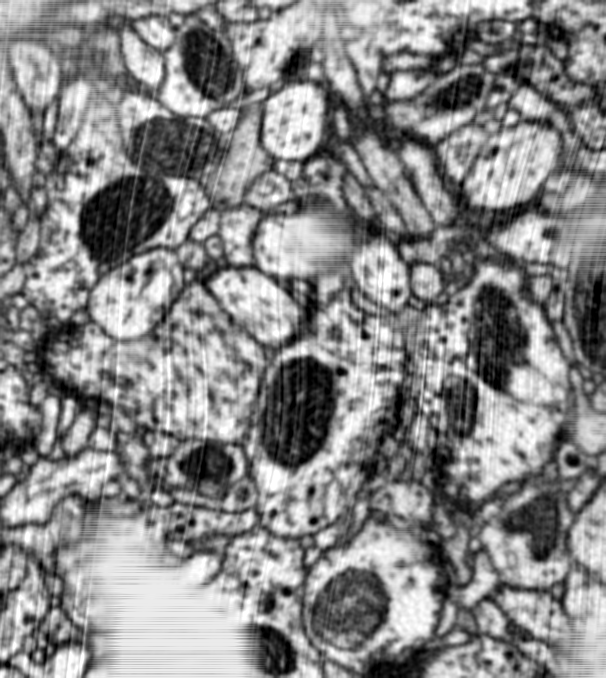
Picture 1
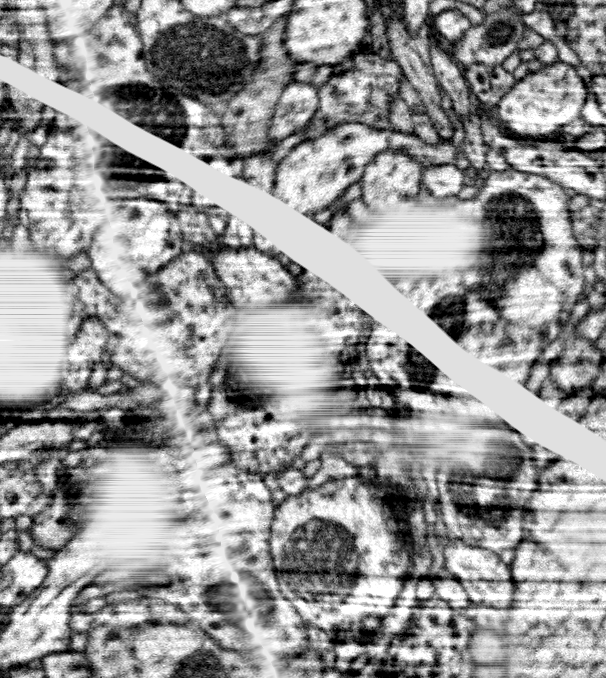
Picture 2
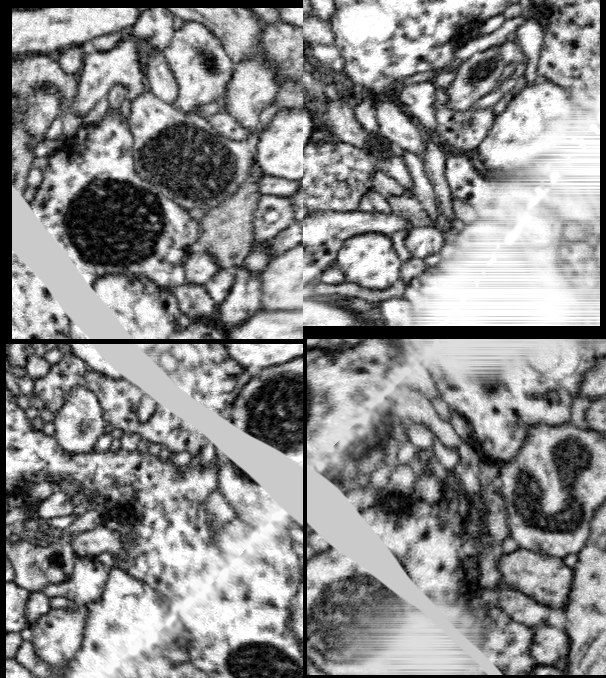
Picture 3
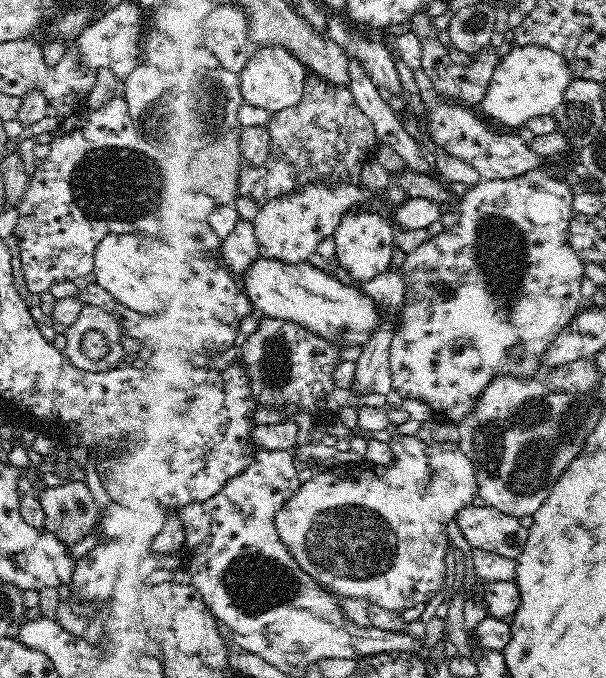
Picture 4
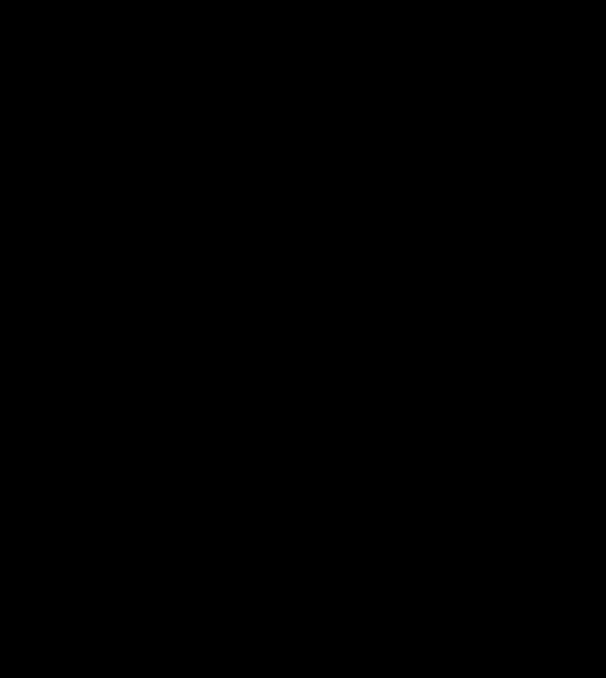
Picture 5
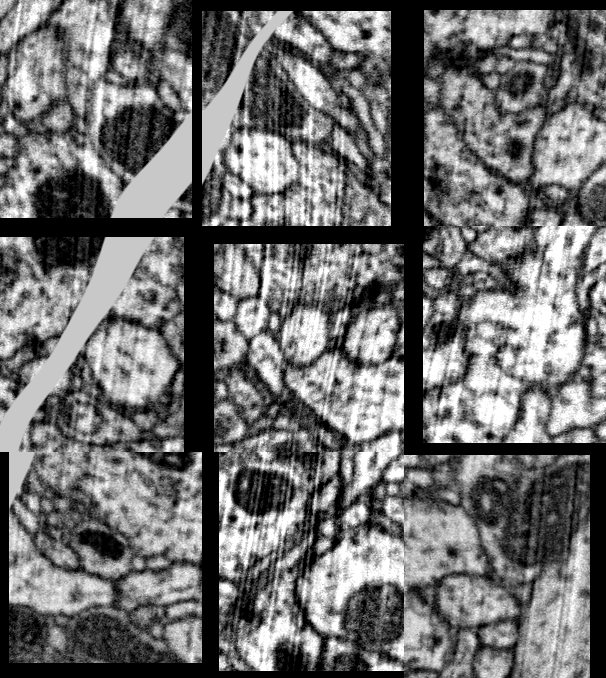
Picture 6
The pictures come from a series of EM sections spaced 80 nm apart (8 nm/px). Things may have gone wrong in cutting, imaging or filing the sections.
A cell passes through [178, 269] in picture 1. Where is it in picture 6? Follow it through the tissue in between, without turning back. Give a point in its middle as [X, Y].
[130, 358]

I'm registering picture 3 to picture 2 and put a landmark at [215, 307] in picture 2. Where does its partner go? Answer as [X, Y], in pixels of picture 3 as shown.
[218, 364]

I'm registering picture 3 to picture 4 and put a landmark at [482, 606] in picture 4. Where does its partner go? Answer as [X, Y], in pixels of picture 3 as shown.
[513, 654]

